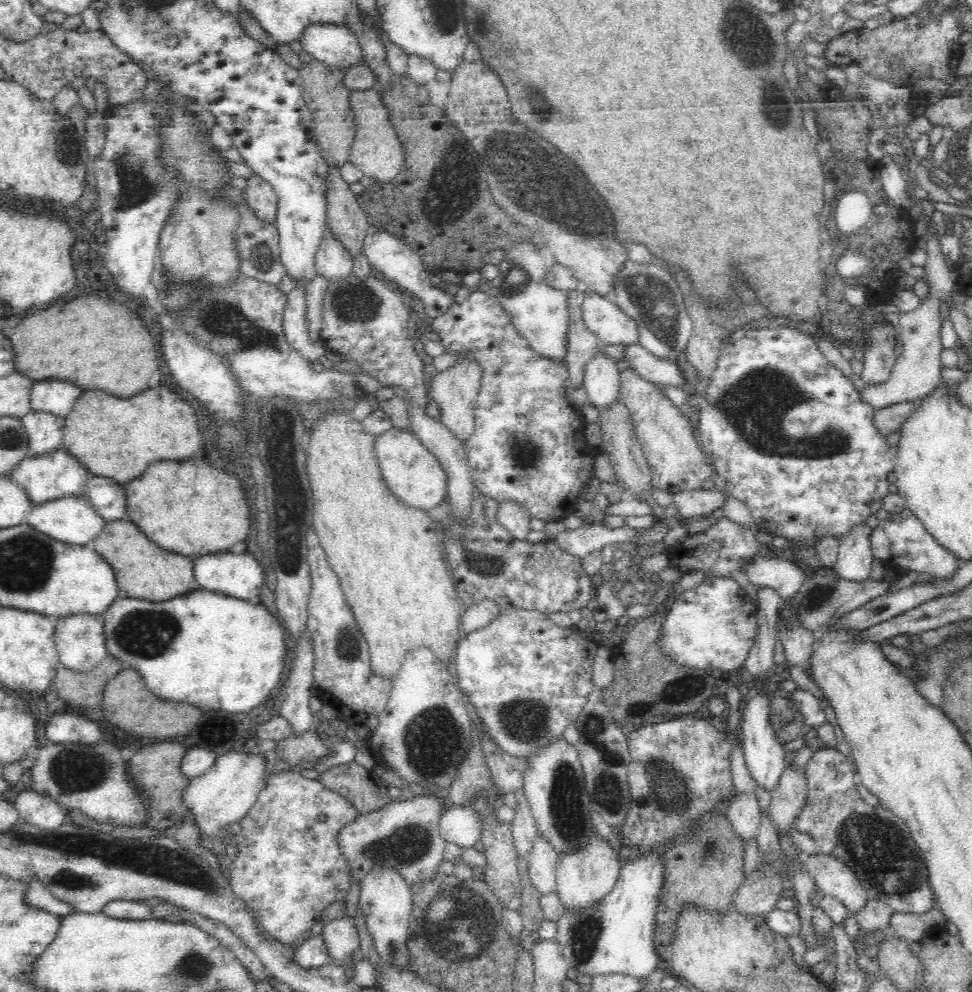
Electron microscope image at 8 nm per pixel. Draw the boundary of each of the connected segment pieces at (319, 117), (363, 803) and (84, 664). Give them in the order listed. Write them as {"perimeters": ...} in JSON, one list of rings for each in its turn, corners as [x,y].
{"perimeters":[[[[313,59],[310,64],[303,64],[298,73],[303,101],[313,116],[314,134],[320,156],[326,159],[329,166],[340,168],[349,160],[348,150],[356,130],[354,111],[350,105],[351,90],[344,85],[345,70],[331,68]]],[[[354,760],[326,769],[317,779],[331,792],[352,802],[360,815],[393,802],[388,784],[378,776],[375,768],[366,769]]],[[[104,613],[60,617],[54,640],[60,666],[67,669],[87,671],[109,656],[104,640]]]]}

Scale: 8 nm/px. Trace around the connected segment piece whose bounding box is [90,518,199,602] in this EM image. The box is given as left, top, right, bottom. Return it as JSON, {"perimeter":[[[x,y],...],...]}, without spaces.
{"perimeter":[[[128,518],[108,522],[90,546],[114,569],[120,590],[118,597],[134,596],[158,602],[199,588],[192,568],[192,558],[154,546],[154,542],[150,542],[150,538],[147,538],[146,534]]]}

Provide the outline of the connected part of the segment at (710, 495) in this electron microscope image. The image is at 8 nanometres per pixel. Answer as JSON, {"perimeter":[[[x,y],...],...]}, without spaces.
{"perimeter":[[[714,487],[713,489],[694,489],[674,493],[672,495],[678,509],[678,521],[689,522],[693,519],[709,516],[713,511],[724,506],[726,493]]]}

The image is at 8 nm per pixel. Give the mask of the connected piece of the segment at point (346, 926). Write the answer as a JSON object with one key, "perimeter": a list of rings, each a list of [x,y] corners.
{"perimeter":[[[347,915],[332,919],[323,927],[324,943],[330,963],[342,966],[345,957],[354,956],[359,948],[359,930],[355,920]]]}

